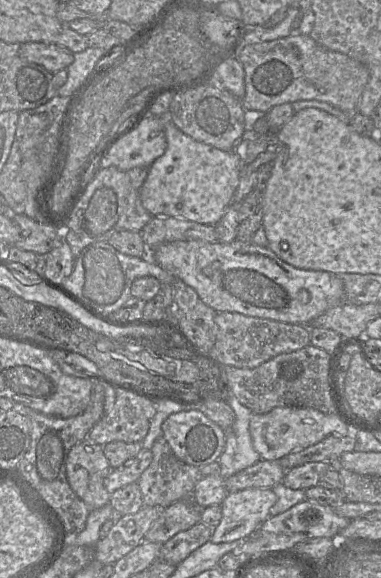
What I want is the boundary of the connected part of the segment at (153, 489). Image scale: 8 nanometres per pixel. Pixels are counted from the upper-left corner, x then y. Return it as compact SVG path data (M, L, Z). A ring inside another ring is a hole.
M164 436L155 440L151 452L152 462L138 480L144 506L168 507L176 501L192 496L195 485L203 478L212 474L220 474L218 461L205 466L193 466L179 460Z

